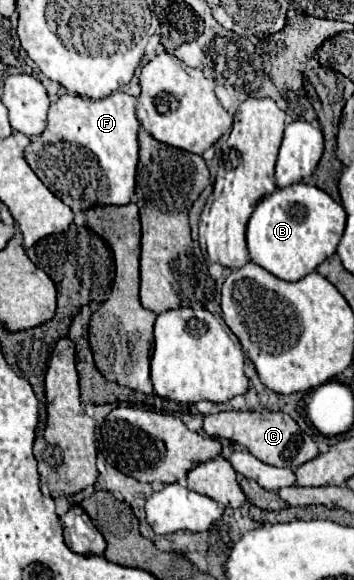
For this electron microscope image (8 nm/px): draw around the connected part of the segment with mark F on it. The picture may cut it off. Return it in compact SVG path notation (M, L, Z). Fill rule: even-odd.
M114 92L106 98L92 100L78 94L64 94L58 102L50 104L48 126L26 148L26 160L36 176L50 188L50 192L68 204L74 212L88 210L102 204L128 204L134 200L136 169L138 166L138 128L136 98L126 92Z

